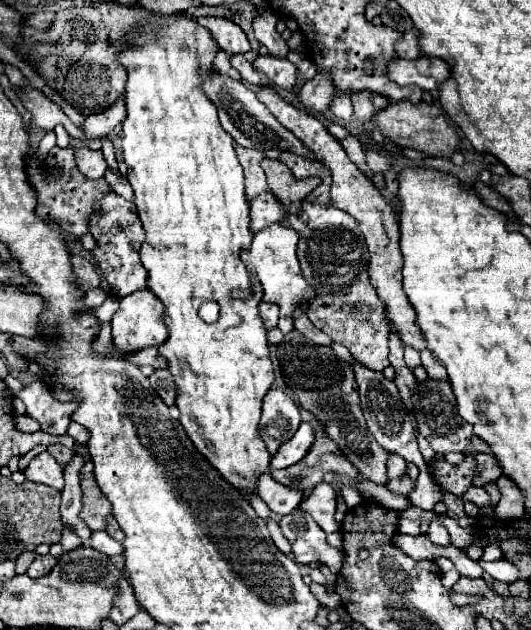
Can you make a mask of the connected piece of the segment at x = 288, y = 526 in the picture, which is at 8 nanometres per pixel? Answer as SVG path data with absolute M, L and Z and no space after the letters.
M292 511L290 515L284 515L280 519L282 535L290 541L292 553L298 563L312 563L322 561L328 565L328 569L336 575L342 567L342 551L330 547L326 543L326 533L320 531L316 521L306 511Z

